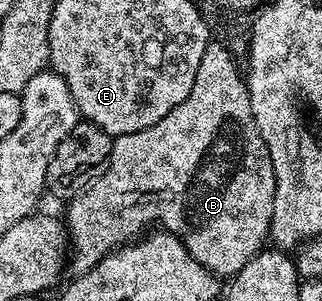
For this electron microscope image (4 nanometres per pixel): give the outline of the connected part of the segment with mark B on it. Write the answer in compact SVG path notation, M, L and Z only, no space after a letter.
M210 43L198 66L189 97L153 126L115 138L108 163L96 180L67 202L71 268L73 265L77 274L85 273L106 254L137 240L149 227L156 226L179 237L186 251L190 251L202 267L221 279L231 279L265 248L269 240L275 186L274 167L264 140L256 132L248 83L242 76L241 66L227 47Z

